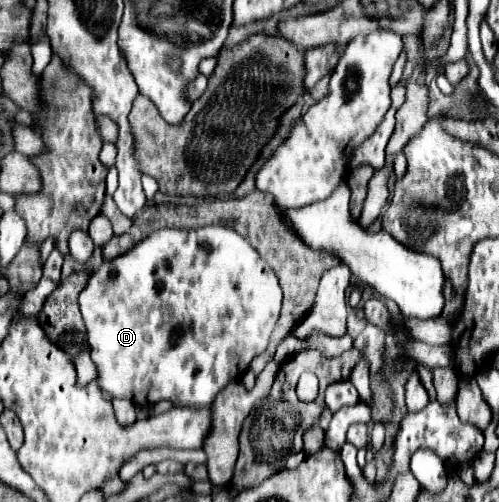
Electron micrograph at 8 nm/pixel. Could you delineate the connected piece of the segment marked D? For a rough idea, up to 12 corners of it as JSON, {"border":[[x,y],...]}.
{"border":[[160,229],[80,293],[98,385],[212,405],[282,289],[234,229]]}

